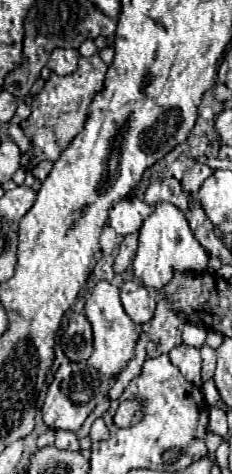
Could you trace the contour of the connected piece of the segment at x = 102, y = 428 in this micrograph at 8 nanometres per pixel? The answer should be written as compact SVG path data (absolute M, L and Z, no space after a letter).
M97 418L97 420L93 422L93 426L91 426L91 434L89 434L89 436L91 436L91 440L93 440L93 442L109 438L109 430L107 430L107 426L105 426L103 418Z

